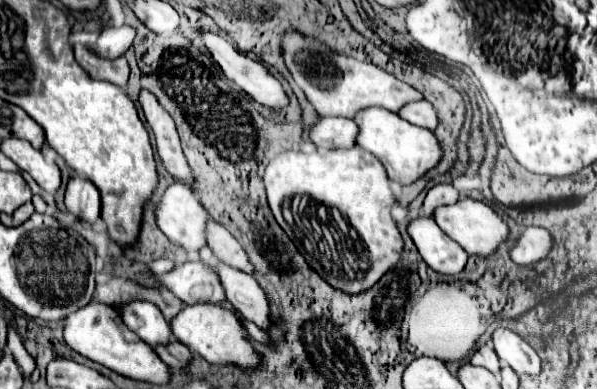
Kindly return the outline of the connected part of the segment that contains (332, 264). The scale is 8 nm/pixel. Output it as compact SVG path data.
M359 146L313 154L285 150L269 162L263 180L275 220L291 236L307 264L333 288L349 294L369 290L389 268L397 264L403 250L403 238L391 218L391 204L395 202L395 196L389 188L383 164L373 154Z

